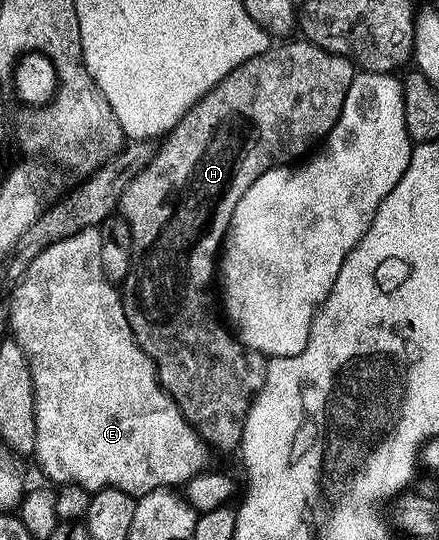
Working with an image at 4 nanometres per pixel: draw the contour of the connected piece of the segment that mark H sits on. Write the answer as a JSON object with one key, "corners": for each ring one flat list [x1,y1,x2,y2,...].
{"corners":[[302,37,296,39,296,43,283,41,280,42,283,43,280,47,278,45,268,47,265,53,255,55,249,61,245,61,237,69,230,71,218,85,211,88,210,91,206,91,167,132,162,142,156,146,155,155,152,159,124,185,124,192,121,193,117,208,118,214,122,215,123,220,129,225,129,233,131,234,129,246,133,260,133,275,134,278,139,278,140,311,139,316,134,316,131,331,135,334,139,348,155,363,155,371,159,374,159,383,166,389,172,401,179,406,179,411,187,418,187,422,195,428,195,432,201,436,204,443,212,448,220,447,223,451,231,451,234,447,236,450,242,444,243,422,247,419,251,403,257,398,259,390,263,387,263,382,267,376,268,360,258,351,244,347,225,326,224,320,217,310,217,295,216,292,215,295,211,292,211,282,214,279,216,282,217,279,217,256,220,254,223,240,227,237,227,230,231,228,231,218,237,209,237,201,241,201,245,189,249,189,249,185,253,185,253,181,257,181,257,177,261,177,272,167,290,164,292,161,306,156,312,150,310,147,315,142,318,144,320,141,326,140,327,135,333,129,333,125,339,120,339,114,345,105,345,93,349,93,349,85,357,73,355,64,350,63,345,57,329,53,325,49,307,42]]}

